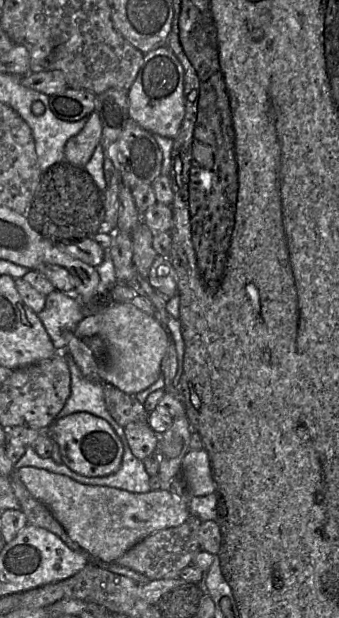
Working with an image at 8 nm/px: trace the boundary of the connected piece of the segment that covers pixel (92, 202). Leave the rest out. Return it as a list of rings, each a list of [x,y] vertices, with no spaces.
[[[59,163],[42,172],[26,217],[39,234],[52,242],[95,239],[100,230],[104,229],[102,192],[84,167]]]

